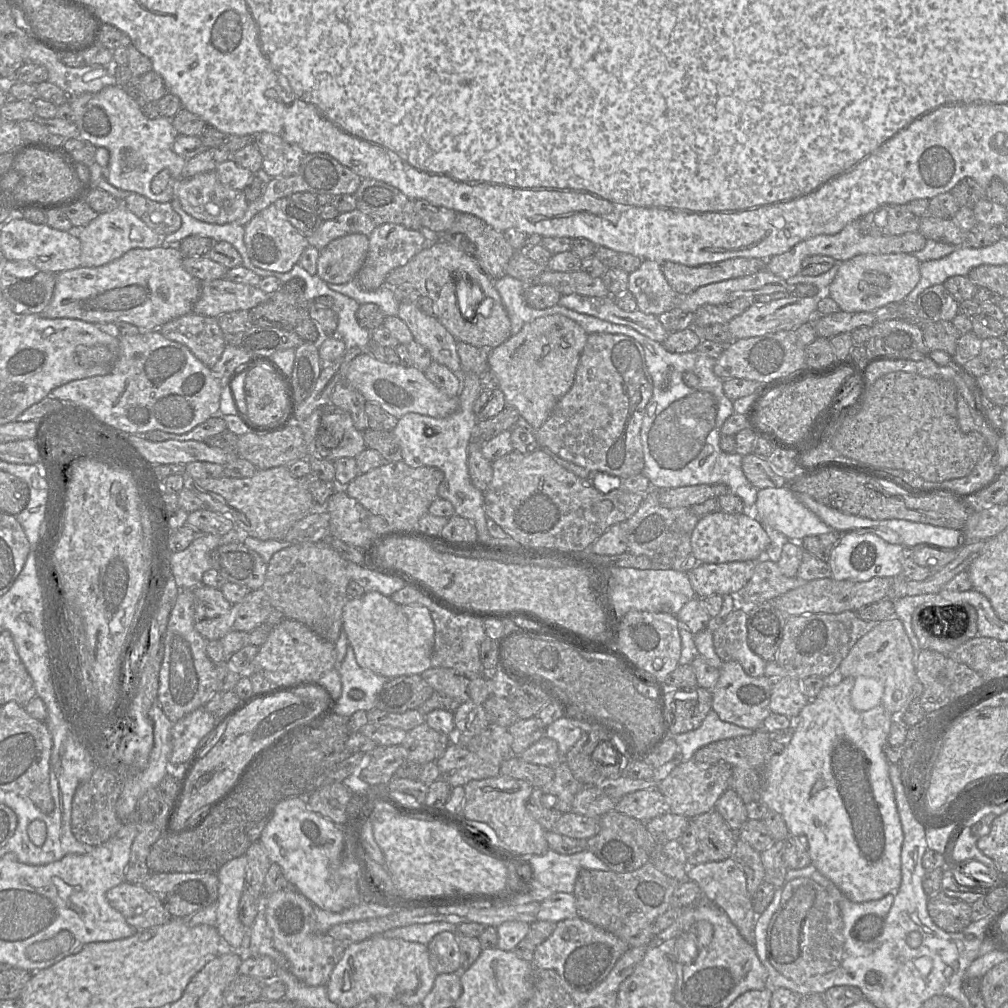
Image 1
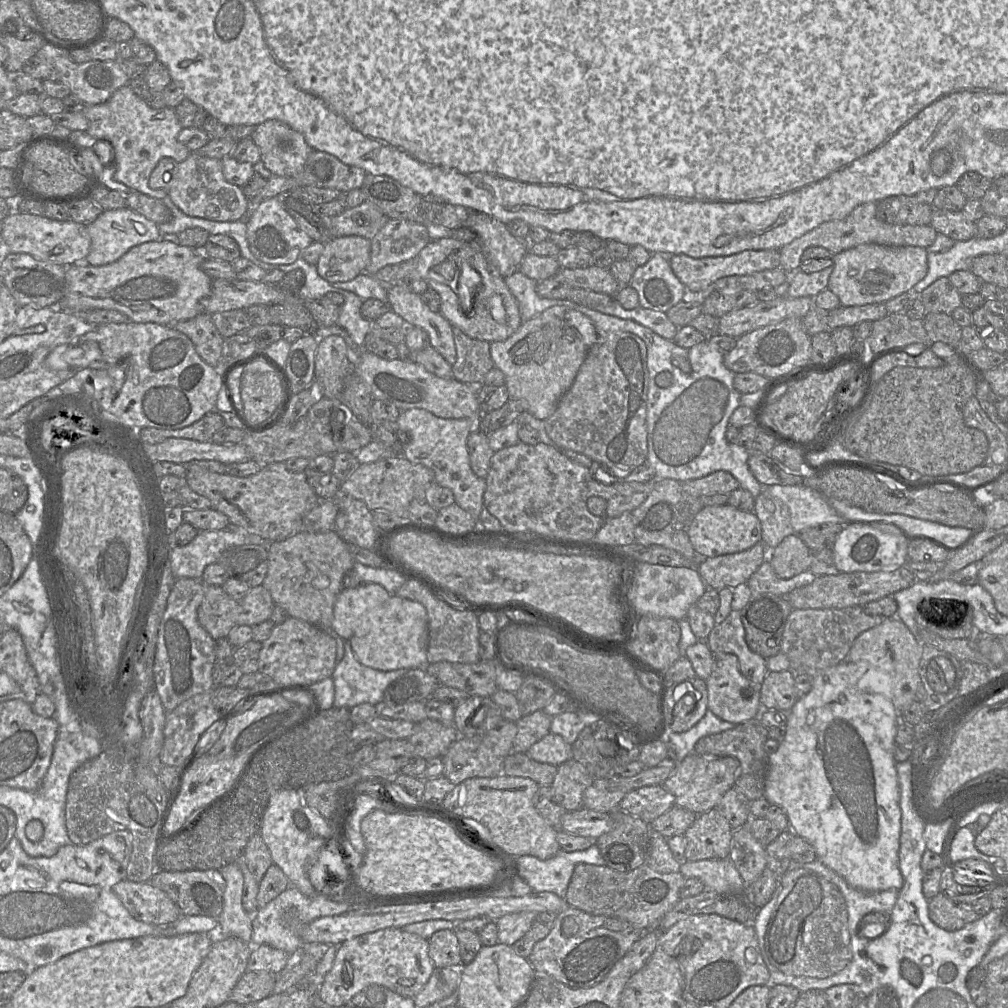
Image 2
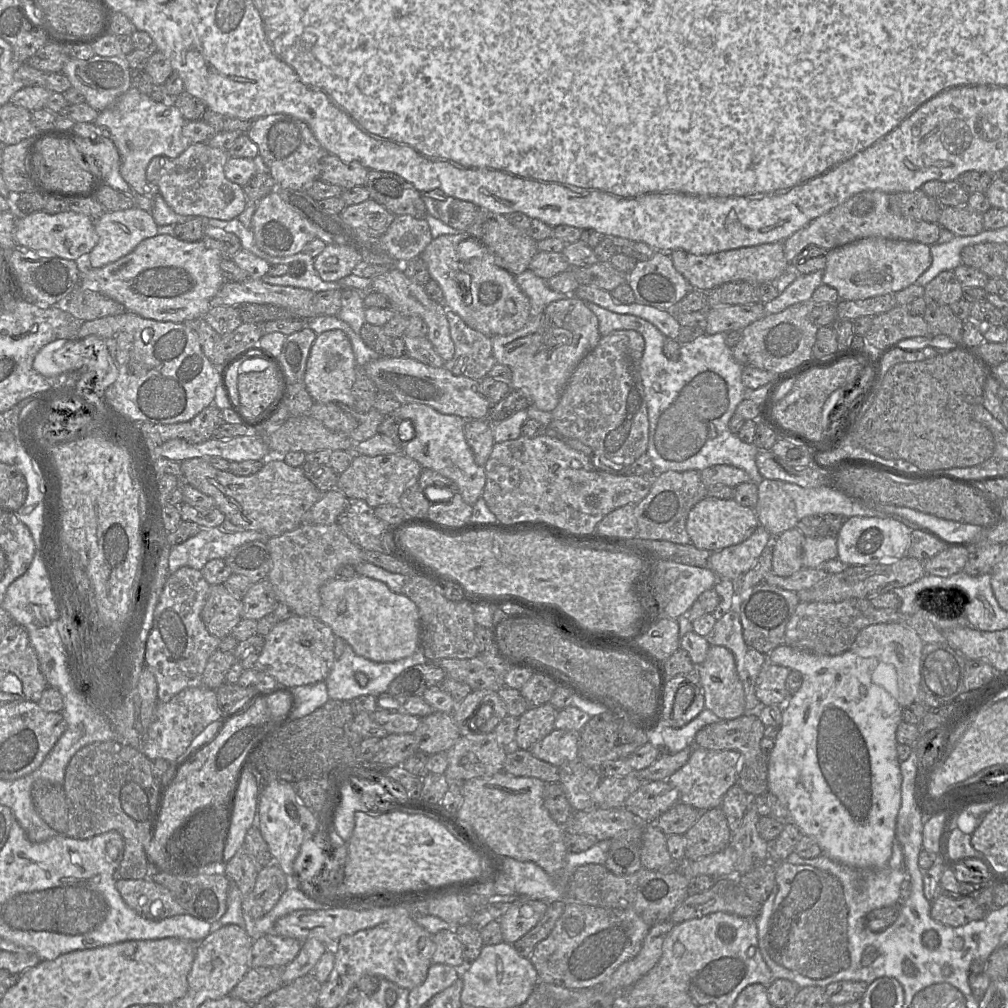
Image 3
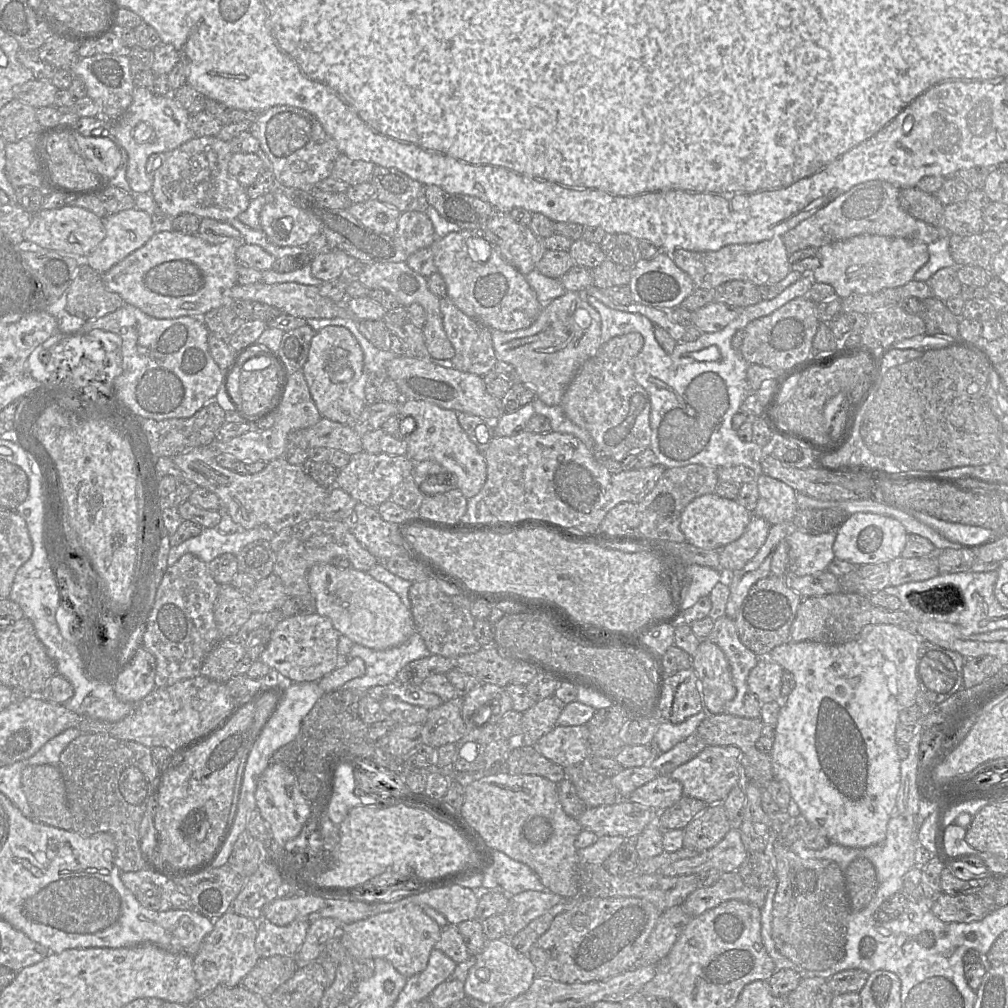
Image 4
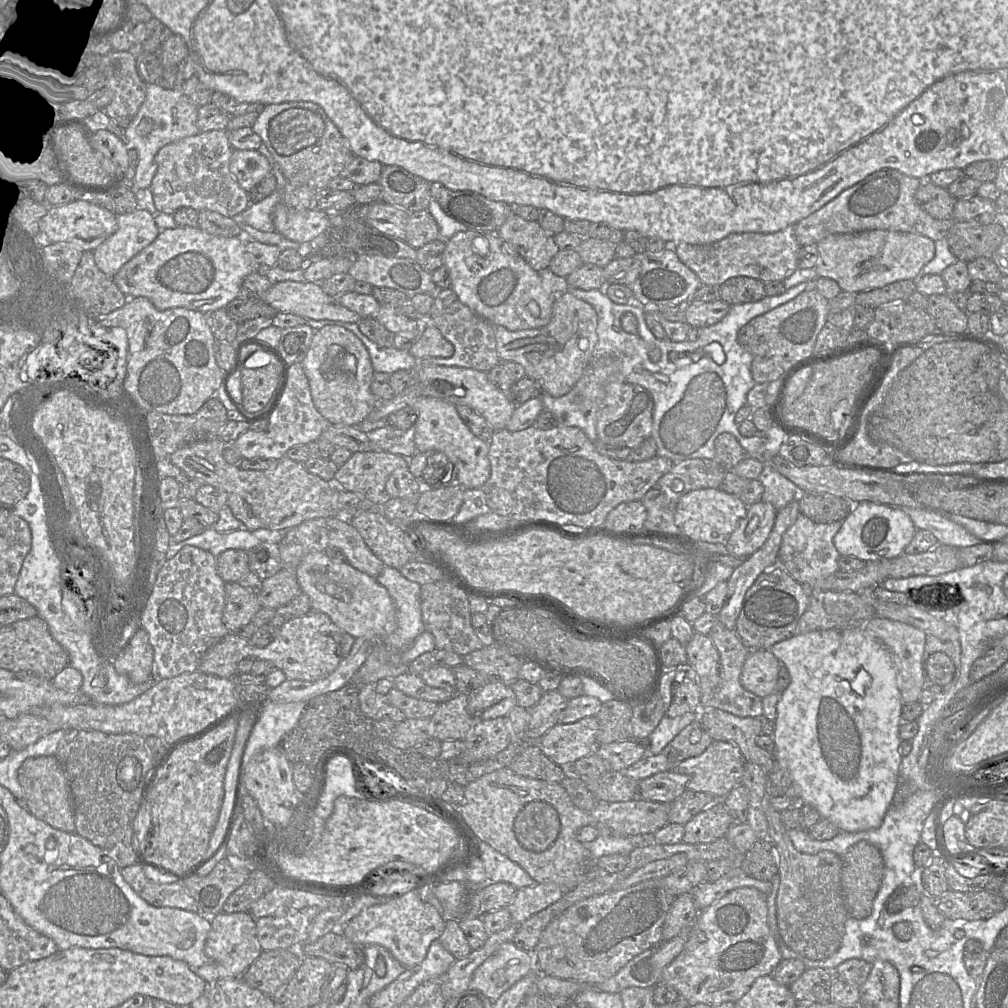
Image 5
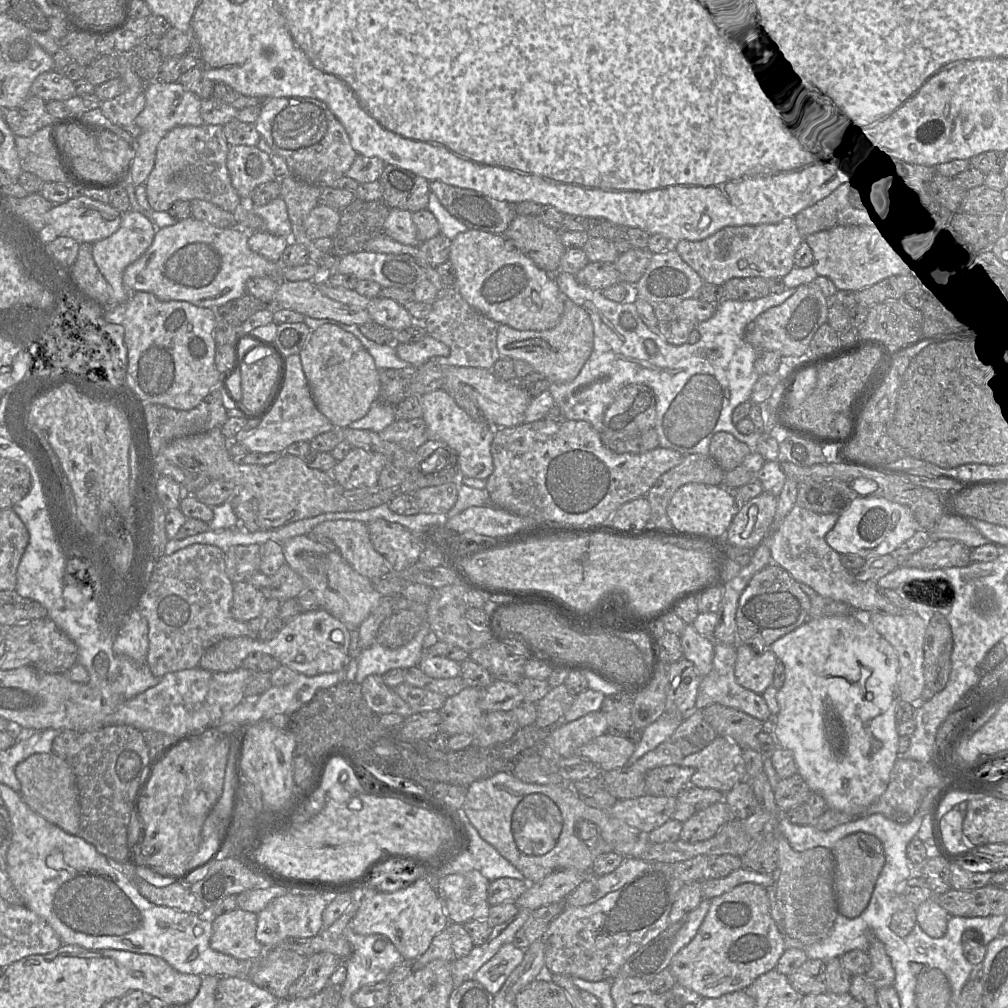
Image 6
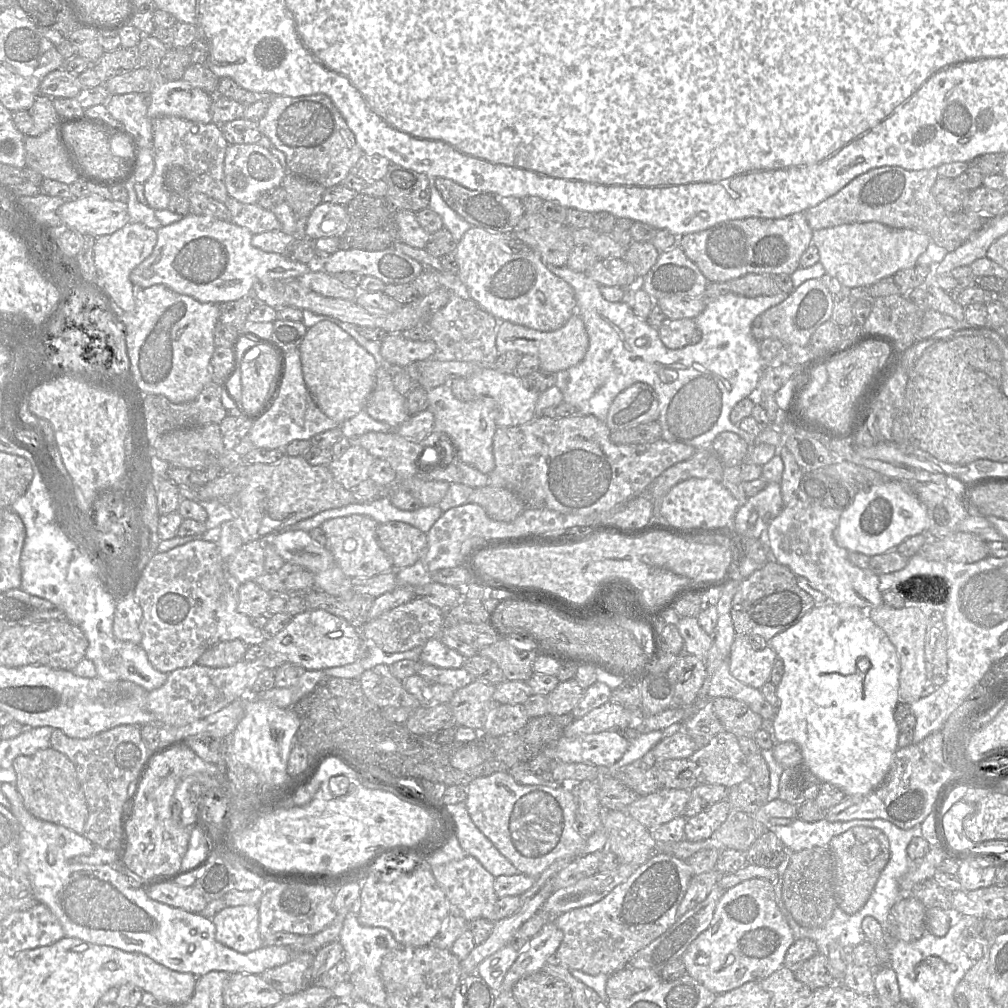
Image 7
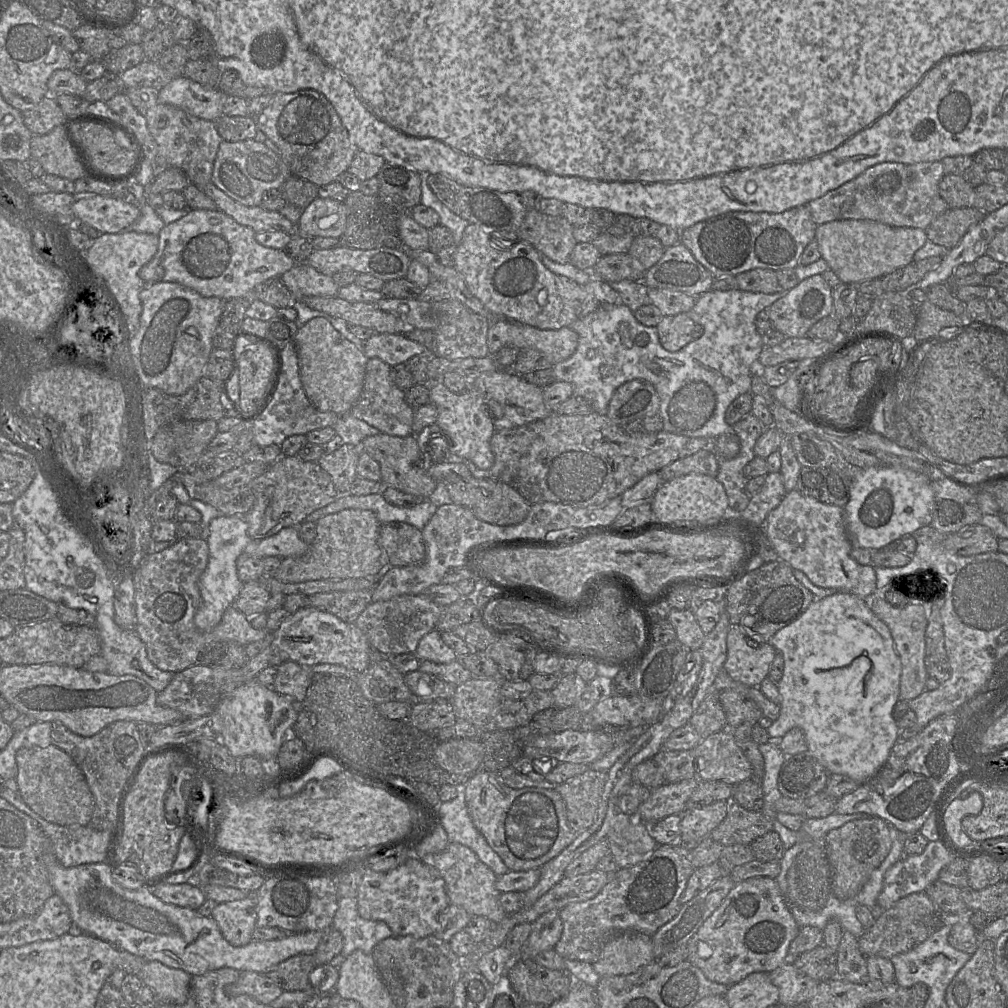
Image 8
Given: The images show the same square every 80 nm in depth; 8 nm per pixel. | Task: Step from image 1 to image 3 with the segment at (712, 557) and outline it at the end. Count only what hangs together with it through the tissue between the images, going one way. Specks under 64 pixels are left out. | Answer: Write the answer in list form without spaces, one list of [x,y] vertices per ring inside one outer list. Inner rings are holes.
[[[705,497],[689,512],[686,531],[690,542],[700,550],[715,552],[739,544],[749,538],[759,526],[754,509],[743,507],[734,499]]]

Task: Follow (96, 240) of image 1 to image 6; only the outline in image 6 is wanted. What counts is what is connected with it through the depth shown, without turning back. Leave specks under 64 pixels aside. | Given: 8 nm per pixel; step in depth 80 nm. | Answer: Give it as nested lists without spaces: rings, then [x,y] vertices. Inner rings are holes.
[[[127,211],[122,214],[119,229],[110,237],[93,243],[93,259],[101,274],[112,287],[116,304],[123,303],[130,298],[123,284],[123,273],[127,266],[139,259],[150,247],[154,240],[156,227],[144,214]]]

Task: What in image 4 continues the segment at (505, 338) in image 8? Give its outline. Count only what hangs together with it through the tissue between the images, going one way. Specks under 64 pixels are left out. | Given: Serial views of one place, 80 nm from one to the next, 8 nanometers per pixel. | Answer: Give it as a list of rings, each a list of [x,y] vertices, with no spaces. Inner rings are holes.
[[[566,292],[545,304],[538,319],[528,328],[514,332],[492,331],[492,342],[498,362],[514,366],[518,381],[531,388],[536,398],[549,406],[561,404],[564,393],[582,365],[601,347],[601,317],[584,299],[583,292]]]

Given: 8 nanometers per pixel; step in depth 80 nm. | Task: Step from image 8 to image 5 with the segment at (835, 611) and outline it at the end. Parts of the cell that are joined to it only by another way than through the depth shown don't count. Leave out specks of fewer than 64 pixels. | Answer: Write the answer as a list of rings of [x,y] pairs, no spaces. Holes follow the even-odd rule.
[[[864,627],[845,630],[815,630],[804,634],[796,633],[788,639],[775,643],[769,650],[786,667],[791,678],[789,686],[780,694],[777,704],[776,728],[773,736],[775,744],[774,758],[779,765],[789,771],[793,783],[798,787],[798,803],[806,803],[814,807],[821,818],[833,822],[840,832],[863,832],[879,828],[886,812],[893,804],[902,762],[899,752],[901,742],[899,727],[903,700],[898,688],[897,673],[890,651],[868,634]],[[861,668],[871,676],[871,683],[865,689],[863,695],[859,695],[851,688],[851,683]]]

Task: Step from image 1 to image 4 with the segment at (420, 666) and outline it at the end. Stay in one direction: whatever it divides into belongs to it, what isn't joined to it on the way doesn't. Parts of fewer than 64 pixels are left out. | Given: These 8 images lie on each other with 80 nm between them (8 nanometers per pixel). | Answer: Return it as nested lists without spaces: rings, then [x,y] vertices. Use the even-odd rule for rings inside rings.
[[[331,563],[316,564],[309,570],[307,580],[316,612],[328,617],[335,629],[355,644],[387,650],[403,644],[416,632],[411,609],[387,585],[367,572],[352,567],[341,569]]]

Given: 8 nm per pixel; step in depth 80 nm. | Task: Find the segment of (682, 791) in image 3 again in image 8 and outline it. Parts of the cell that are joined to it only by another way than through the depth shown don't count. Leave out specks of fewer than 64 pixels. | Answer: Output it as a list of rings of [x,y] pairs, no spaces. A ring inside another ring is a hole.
[[[733,729],[721,730],[692,750],[696,777],[737,785],[753,776],[752,766],[736,742]]]

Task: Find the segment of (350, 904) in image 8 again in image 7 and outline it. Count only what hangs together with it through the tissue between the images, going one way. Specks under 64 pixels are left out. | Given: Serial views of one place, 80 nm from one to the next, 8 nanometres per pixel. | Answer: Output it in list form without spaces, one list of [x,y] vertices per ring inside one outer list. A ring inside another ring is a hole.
[[[351,910],[345,914],[339,942],[344,948],[344,960],[348,964],[347,979],[361,968],[368,973],[379,972],[382,958],[389,951],[404,948],[388,929],[361,925]]]

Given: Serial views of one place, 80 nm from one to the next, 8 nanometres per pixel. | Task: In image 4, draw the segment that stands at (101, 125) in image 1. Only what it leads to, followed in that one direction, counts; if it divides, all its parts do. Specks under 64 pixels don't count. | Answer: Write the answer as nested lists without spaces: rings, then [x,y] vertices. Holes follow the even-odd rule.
[[[135,87],[134,91],[133,91],[133,95],[132,95],[132,102],[131,102],[129,108],[126,110],[126,112],[116,121],[108,122],[108,136],[109,137],[103,137],[103,136],[99,137],[100,139],[102,139],[101,144],[105,144],[103,140],[106,140],[106,142],[109,142],[109,140],[112,140],[120,148],[122,153],[126,154],[126,156],[127,156],[126,178],[127,178],[127,182],[128,182],[133,193],[150,193],[150,191],[151,191],[151,187],[152,187],[153,182],[152,182],[152,178],[149,178],[147,176],[146,163],[147,163],[148,158],[152,154],[172,151],[172,150],[176,149],[177,147],[179,147],[180,145],[184,144],[185,142],[194,138],[194,134],[189,127],[190,118],[191,118],[190,114],[174,99],[173,95],[159,96],[159,95],[154,94],[148,88]]]

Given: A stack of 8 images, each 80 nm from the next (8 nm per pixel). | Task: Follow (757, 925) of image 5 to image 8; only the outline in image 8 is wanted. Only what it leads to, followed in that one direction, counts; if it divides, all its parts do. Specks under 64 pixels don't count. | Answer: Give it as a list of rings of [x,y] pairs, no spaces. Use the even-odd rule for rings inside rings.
[[[753,877],[735,884],[720,906],[701,925],[687,943],[687,956],[709,980],[727,987],[755,972],[771,973],[790,959],[789,946],[800,927],[790,913],[779,885],[769,877]]]

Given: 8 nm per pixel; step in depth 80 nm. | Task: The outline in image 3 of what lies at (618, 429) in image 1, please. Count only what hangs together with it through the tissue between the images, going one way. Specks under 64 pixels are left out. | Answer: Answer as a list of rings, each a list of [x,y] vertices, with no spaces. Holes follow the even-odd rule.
[[[623,330],[601,337],[566,384],[557,407],[551,412],[547,433],[575,439],[617,465],[629,465],[647,453],[649,421],[640,363],[643,336]]]

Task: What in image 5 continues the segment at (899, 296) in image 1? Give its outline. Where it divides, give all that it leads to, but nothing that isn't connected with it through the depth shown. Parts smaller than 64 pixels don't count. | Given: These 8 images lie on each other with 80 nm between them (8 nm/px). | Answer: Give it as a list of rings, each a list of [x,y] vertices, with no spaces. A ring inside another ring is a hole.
[[[882,229],[834,234],[816,245],[817,276],[831,278],[842,291],[853,293],[881,288],[899,280],[916,280],[935,253],[934,241],[926,236]]]

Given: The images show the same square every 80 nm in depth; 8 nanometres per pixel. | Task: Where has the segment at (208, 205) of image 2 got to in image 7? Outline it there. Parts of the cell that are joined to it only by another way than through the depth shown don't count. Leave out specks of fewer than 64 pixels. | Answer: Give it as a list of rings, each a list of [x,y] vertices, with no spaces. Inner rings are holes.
[[[164,116],[152,120],[152,131],[155,168],[150,178],[144,183],[144,196],[150,208],[154,211],[168,208],[171,192],[164,184],[164,174],[174,165],[183,167],[190,176],[190,185],[184,197],[203,193],[225,203],[229,195],[224,181],[224,160],[229,144],[217,124]]]

